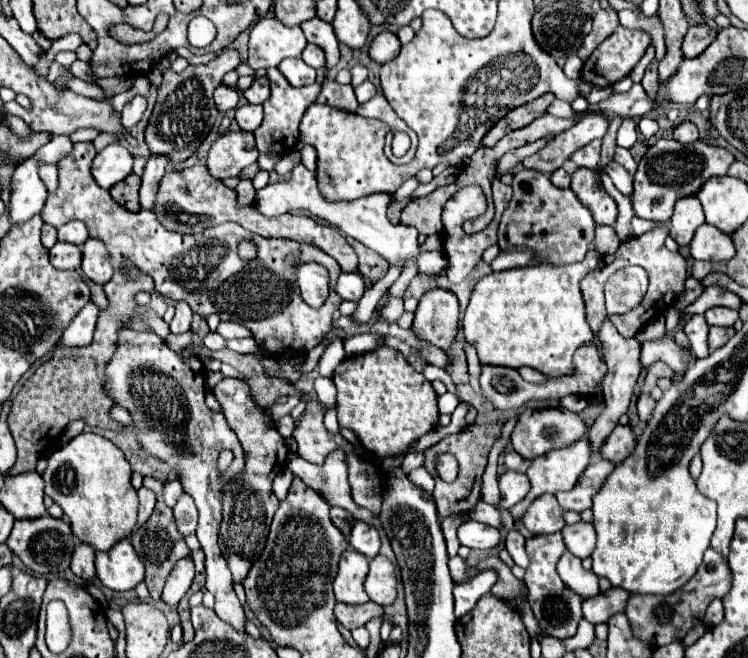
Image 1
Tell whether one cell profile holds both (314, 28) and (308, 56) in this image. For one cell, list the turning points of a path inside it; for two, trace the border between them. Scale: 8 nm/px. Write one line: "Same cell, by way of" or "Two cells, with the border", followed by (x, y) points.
Two cells, with the border (308, 44), (314, 43), (315, 45), (321, 47), (321, 49), (325, 52), (326, 67)

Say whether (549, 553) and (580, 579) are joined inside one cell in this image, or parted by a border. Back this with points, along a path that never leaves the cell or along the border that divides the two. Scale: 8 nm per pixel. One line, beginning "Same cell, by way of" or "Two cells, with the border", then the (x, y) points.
Two cells, with the border (568, 550), (561, 555), (557, 563), (557, 573), (563, 580), (563, 583), (584, 600)

